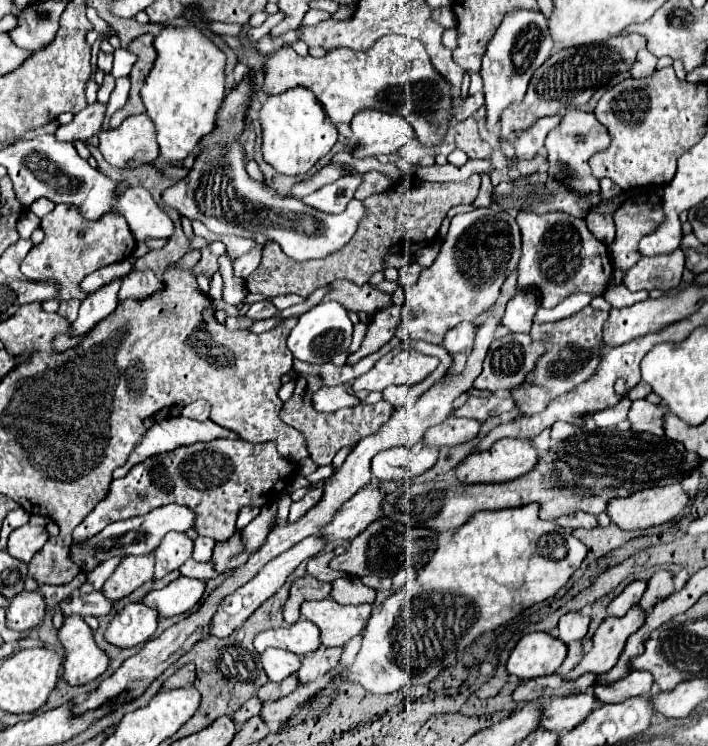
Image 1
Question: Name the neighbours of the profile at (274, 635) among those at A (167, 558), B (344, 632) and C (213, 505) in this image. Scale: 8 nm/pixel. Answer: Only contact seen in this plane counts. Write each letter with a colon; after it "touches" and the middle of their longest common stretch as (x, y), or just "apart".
A: apart
B: touches (316, 626)
C: apart

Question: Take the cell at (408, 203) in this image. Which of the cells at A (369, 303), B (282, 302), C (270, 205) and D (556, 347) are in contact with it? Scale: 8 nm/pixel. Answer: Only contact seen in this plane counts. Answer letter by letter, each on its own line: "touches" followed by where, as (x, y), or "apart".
A: touches (349, 281)
B: touches (287, 294)
C: touches (310, 259)
D: apart

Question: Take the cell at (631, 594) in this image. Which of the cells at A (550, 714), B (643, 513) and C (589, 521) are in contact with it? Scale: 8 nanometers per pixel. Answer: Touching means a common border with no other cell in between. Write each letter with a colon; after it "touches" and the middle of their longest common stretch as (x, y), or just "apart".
A: apart
B: apart
C: apart

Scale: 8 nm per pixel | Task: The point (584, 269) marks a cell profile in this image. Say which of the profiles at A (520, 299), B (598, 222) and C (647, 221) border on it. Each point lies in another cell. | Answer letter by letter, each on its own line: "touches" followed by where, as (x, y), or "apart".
A: touches (534, 288)
B: touches (592, 233)
C: touches (609, 256)

